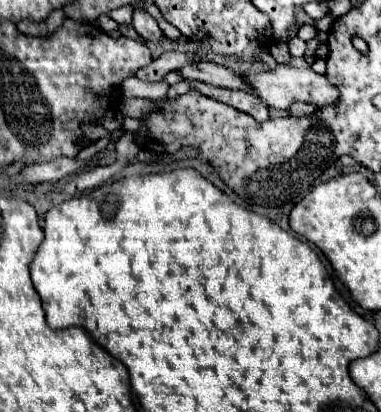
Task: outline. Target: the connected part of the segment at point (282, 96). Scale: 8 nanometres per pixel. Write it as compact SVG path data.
M279 65L273 71L261 71L261 73L247 73L245 79L251 83L257 97L261 97L269 107L275 109L289 109L291 103L311 103L315 107L329 107L339 101L339 91L335 85L327 81L325 75L315 73L311 67L297 69L293 65Z

